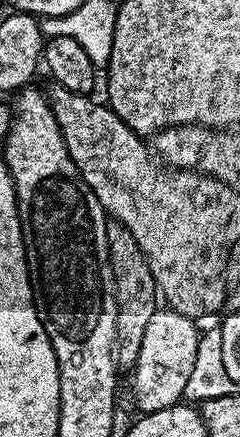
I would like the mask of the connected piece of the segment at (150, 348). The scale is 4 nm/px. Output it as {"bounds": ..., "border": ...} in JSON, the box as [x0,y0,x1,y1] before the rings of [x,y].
{"bounds":[132,309,202,412],"border":[[[157,309],[154,317],[150,317],[146,325],[146,333],[142,333],[142,349],[138,349],[138,361],[134,365],[132,375],[132,391],[136,394],[136,403],[141,412],[161,411],[167,407],[175,407],[184,399],[186,381],[190,381],[190,373],[194,369],[194,359],[198,357],[198,345],[202,334],[201,328],[193,320],[182,317],[182,313],[171,309]]]}

